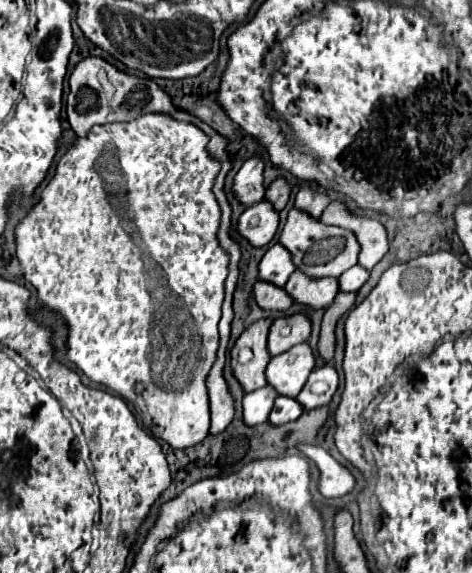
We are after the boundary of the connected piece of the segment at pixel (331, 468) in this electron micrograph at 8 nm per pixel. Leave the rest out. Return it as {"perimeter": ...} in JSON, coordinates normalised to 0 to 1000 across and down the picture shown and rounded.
{"perimeter":[[[636,777],[631,784],[678,818],[674,846],[686,867],[729,867],[750,857],[754,832],[746,832],[746,825],[725,815],[695,787],[674,777]]]}

